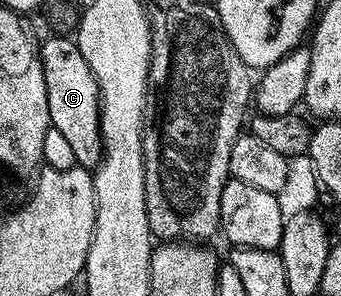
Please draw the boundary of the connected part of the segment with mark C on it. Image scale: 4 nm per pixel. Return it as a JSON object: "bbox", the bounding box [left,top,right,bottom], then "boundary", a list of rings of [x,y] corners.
{"bbox":[39,33,103,169],"boundary":[[[55,33],[52,39],[42,41],[39,60],[45,77],[45,90],[48,98],[49,117],[54,134],[59,134],[67,142],[71,155],[80,167],[94,169],[103,159],[103,138],[99,124],[99,86],[89,61],[81,57],[81,49],[74,38],[63,33]]]}

